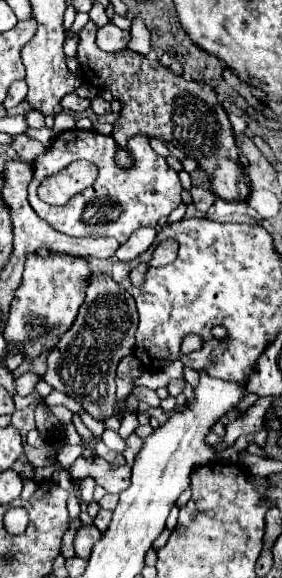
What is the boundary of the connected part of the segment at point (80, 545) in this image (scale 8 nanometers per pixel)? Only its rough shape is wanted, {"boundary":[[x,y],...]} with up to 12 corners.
{"boundary":[[81,524],[73,546],[75,556],[87,560],[101,538],[93,524]]}

